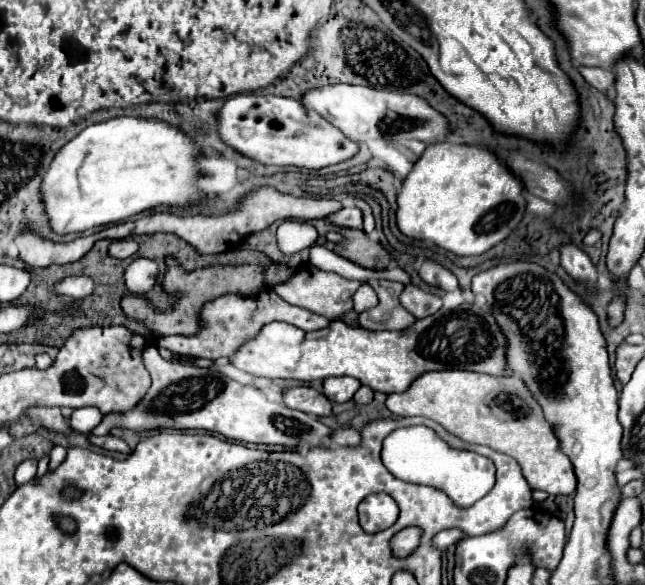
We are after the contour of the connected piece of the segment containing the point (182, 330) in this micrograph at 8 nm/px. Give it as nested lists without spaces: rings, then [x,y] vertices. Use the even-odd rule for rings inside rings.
[[[166,257],[166,271],[162,275],[162,289],[172,293],[176,299],[172,301],[170,309],[160,311],[156,309],[144,295],[124,295],[120,301],[122,311],[138,321],[144,321],[154,335],[194,335],[200,331],[200,311],[204,303],[214,301],[220,295],[234,293],[240,297],[250,297],[266,289],[264,283],[264,267],[262,265],[212,265],[196,271],[184,271],[184,267],[176,261],[176,257]]]

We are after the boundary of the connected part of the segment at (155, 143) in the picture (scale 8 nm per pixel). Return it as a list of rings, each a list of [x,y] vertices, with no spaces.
[[[118,117],[118,119],[110,119],[110,121],[104,121],[104,123],[96,123],[96,125],[90,125],[86,127],[82,133],[78,133],[72,141],[68,141],[64,147],[58,149],[58,153],[54,155],[48,171],[44,173],[42,177],[42,183],[40,183],[40,201],[44,205],[44,213],[48,217],[48,225],[54,233],[58,235],[68,235],[68,233],[84,233],[88,229],[96,229],[96,227],[104,227],[104,225],[112,225],[112,223],[122,223],[122,221],[128,221],[130,217],[134,217],[136,213],[142,213],[142,211],[148,211],[152,207],[184,207],[188,205],[190,199],[200,199],[204,193],[200,189],[194,187],[194,181],[200,177],[198,169],[196,169],[196,163],[198,163],[198,157],[200,157],[200,149],[198,145],[186,135],[182,133],[180,129],[176,127],[170,127],[170,125],[164,125],[164,121],[158,121],[158,119],[136,119],[136,117]]]

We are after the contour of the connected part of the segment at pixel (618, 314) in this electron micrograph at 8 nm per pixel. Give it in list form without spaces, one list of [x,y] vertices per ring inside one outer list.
[[[618,295],[618,297],[610,303],[610,307],[608,307],[608,315],[610,315],[610,323],[612,323],[612,325],[618,325],[618,323],[622,321],[622,311],[624,311],[624,297]]]

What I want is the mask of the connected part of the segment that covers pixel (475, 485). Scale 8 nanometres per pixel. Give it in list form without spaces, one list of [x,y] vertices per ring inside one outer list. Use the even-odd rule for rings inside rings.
[[[400,427],[392,431],[382,445],[382,463],[408,483],[424,483],[444,491],[456,505],[468,507],[484,497],[495,484],[496,468],[493,462],[474,451],[452,449],[430,427]]]

